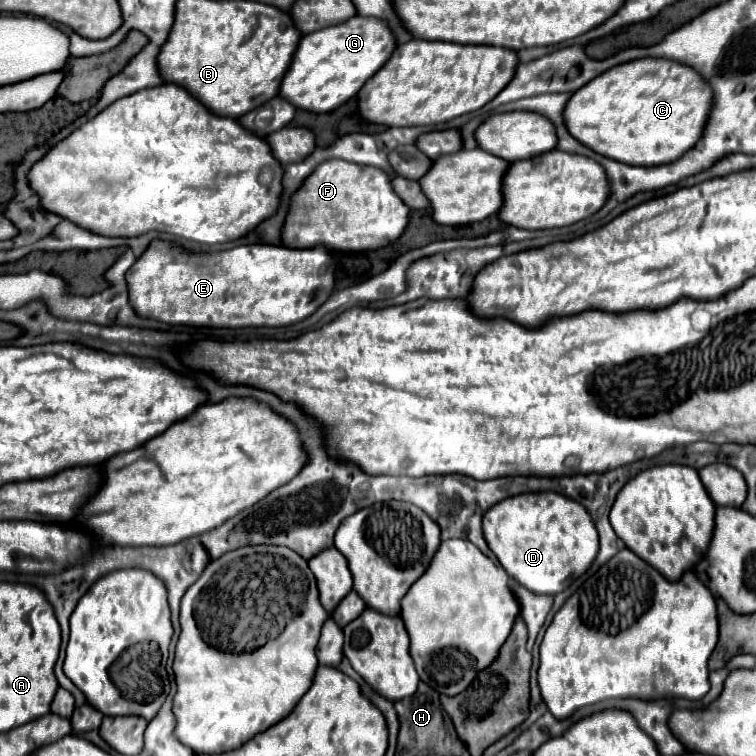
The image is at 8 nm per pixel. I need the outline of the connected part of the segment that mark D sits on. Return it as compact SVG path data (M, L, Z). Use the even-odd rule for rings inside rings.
M555 491L509 497L483 517L489 549L505 571L523 587L541 595L557 595L581 577L599 553L599 533L583 505Z

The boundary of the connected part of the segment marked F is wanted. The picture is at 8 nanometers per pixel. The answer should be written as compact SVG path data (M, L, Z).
M325 161L293 195L283 227L283 243L291 249L327 245L339 251L379 249L399 239L409 223L409 207L393 191L391 177L381 169Z

